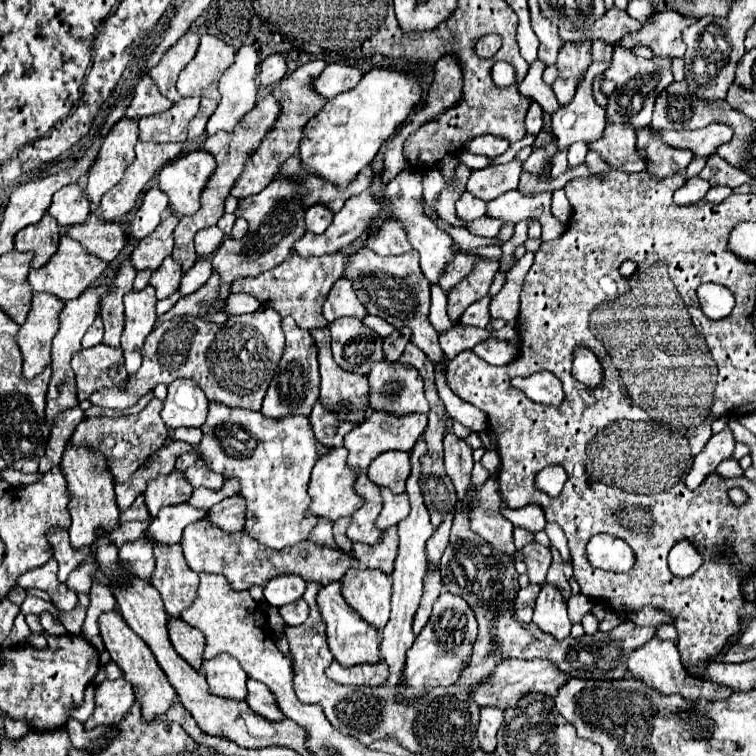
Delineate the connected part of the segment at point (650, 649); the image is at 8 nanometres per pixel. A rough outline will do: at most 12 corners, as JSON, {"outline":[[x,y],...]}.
{"outline":[[645,642],[629,672],[687,702],[727,700],[733,688],[691,676],[675,642]]}

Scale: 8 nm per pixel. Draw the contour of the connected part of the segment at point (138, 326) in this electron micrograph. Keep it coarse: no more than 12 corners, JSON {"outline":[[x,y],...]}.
{"outline":[[155,288],[125,296],[121,348],[139,370],[143,340],[155,326]]}

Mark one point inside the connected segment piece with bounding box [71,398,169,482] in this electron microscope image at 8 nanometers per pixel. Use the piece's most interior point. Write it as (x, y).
(126, 441)

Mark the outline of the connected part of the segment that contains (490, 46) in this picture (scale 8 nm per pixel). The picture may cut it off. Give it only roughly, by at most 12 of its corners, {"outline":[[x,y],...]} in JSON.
{"outline":[[489,34],[475,44],[481,58],[491,58],[501,48],[501,36]]}

